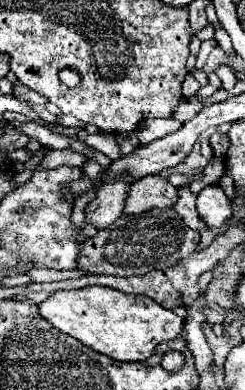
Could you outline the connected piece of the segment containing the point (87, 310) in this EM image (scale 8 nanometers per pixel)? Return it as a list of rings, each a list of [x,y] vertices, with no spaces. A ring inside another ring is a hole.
[[[105,286],[55,292],[39,304],[39,314],[63,334],[69,334],[95,352],[121,362],[147,360],[157,344],[177,338],[183,328],[183,318],[173,310],[157,306],[151,298],[123,294]]]

